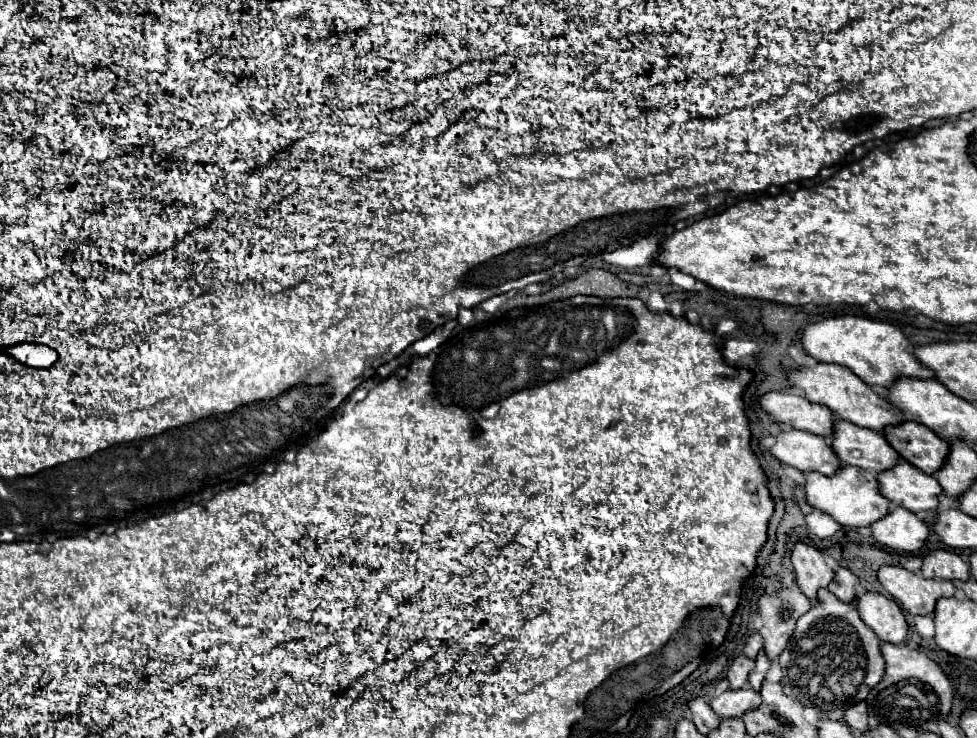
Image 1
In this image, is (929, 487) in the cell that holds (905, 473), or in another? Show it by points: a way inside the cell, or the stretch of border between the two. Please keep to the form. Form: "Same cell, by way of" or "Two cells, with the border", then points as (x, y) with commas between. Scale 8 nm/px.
Same cell, by way of (911, 489)

